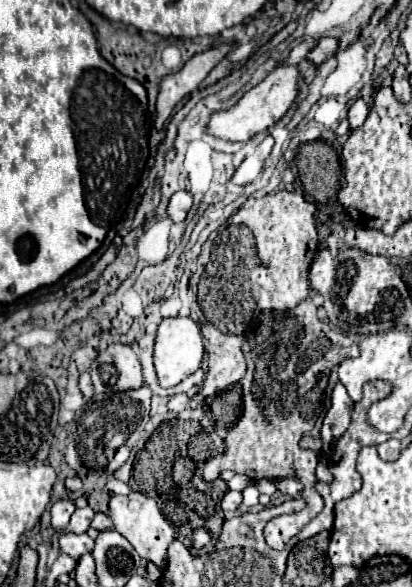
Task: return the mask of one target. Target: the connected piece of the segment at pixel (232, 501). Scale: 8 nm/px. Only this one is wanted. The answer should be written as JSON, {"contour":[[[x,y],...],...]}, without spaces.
{"contour":[[[228,490],[228,492],[224,494],[220,506],[222,506],[222,510],[228,514],[228,512],[236,510],[240,504],[242,504],[242,492],[232,492],[232,490]]]}

